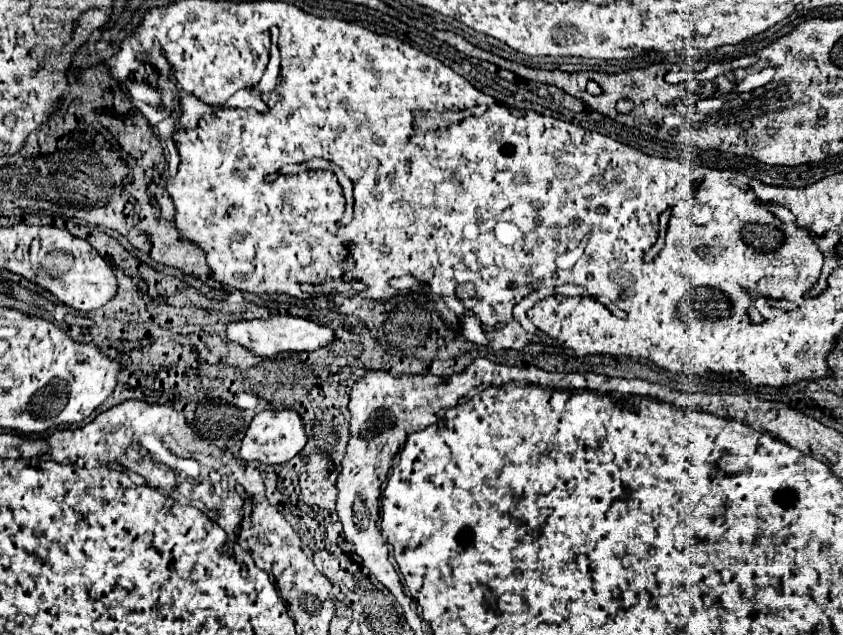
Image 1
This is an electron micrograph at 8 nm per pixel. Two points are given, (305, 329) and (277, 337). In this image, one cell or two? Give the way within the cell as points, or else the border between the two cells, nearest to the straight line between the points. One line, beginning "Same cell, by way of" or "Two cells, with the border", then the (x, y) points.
Same cell, by way of (283, 339)

